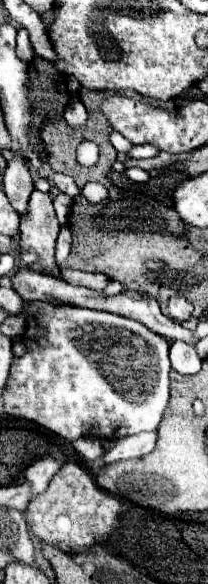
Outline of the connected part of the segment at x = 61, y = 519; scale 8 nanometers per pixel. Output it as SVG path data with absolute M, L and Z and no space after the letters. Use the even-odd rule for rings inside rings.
M67 462L53 476L49 488L31 500L25 518L31 534L43 544L51 544L67 554L79 554L103 544L115 532L115 524L119 524L119 514L119 500L99 488L85 468L75 462Z

